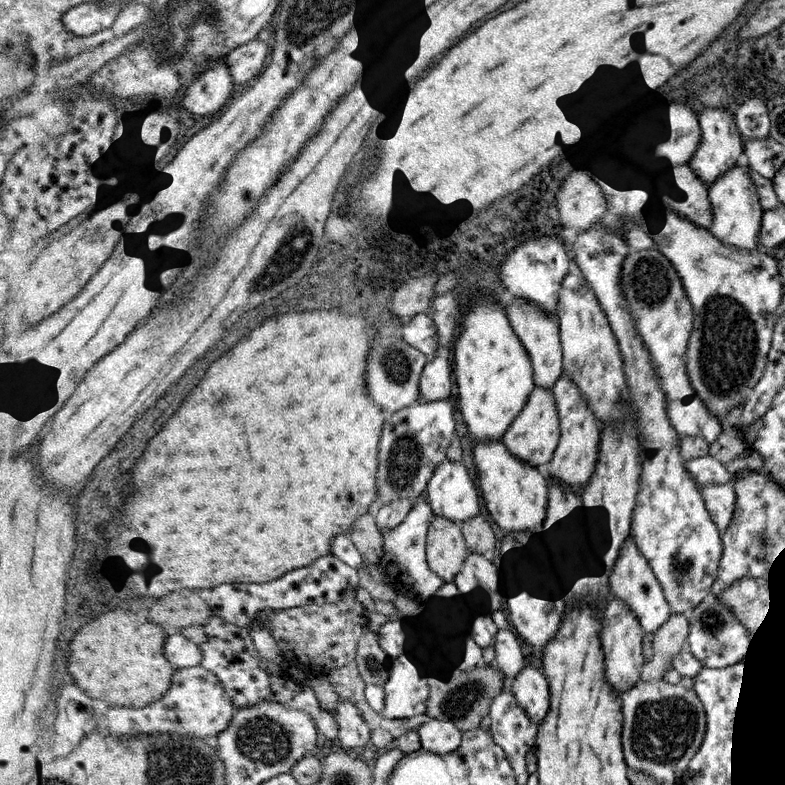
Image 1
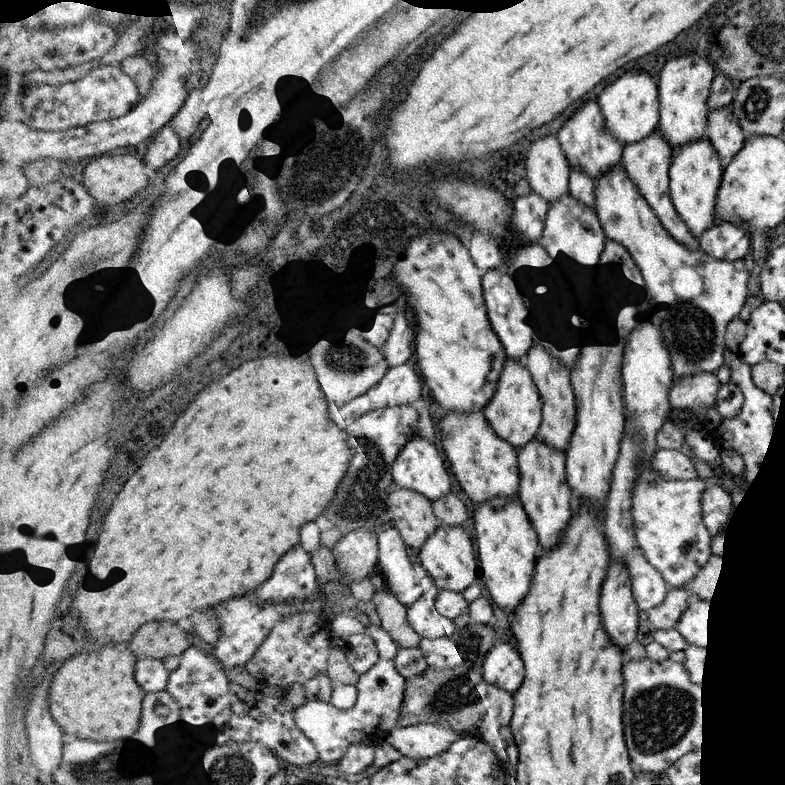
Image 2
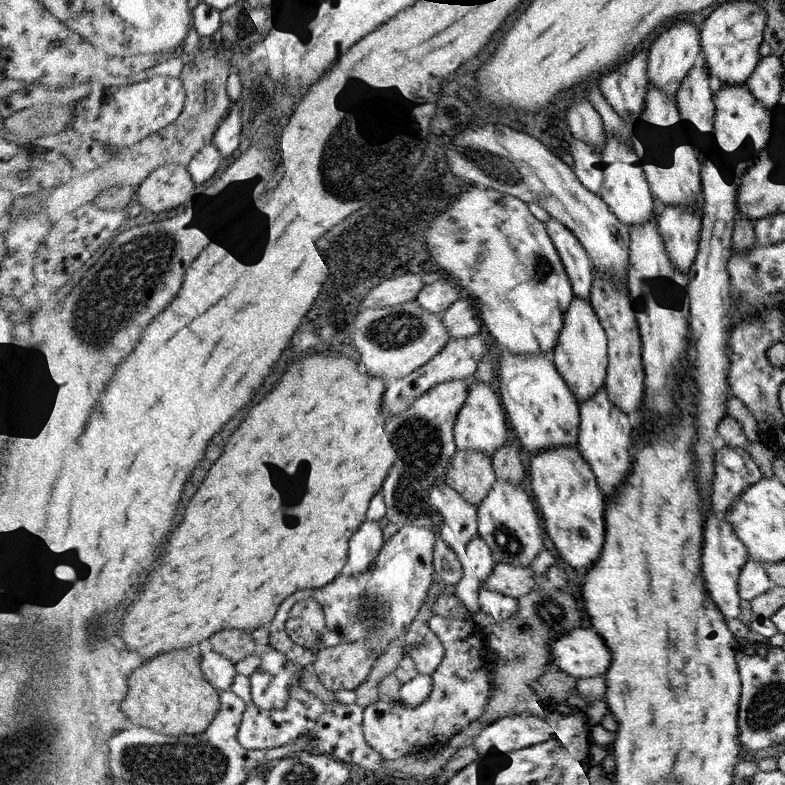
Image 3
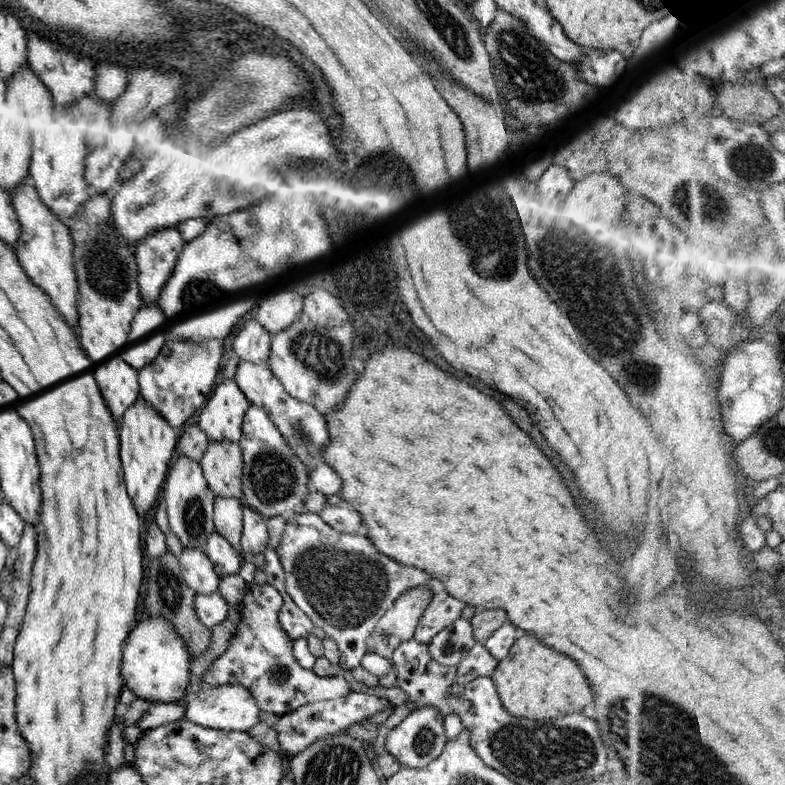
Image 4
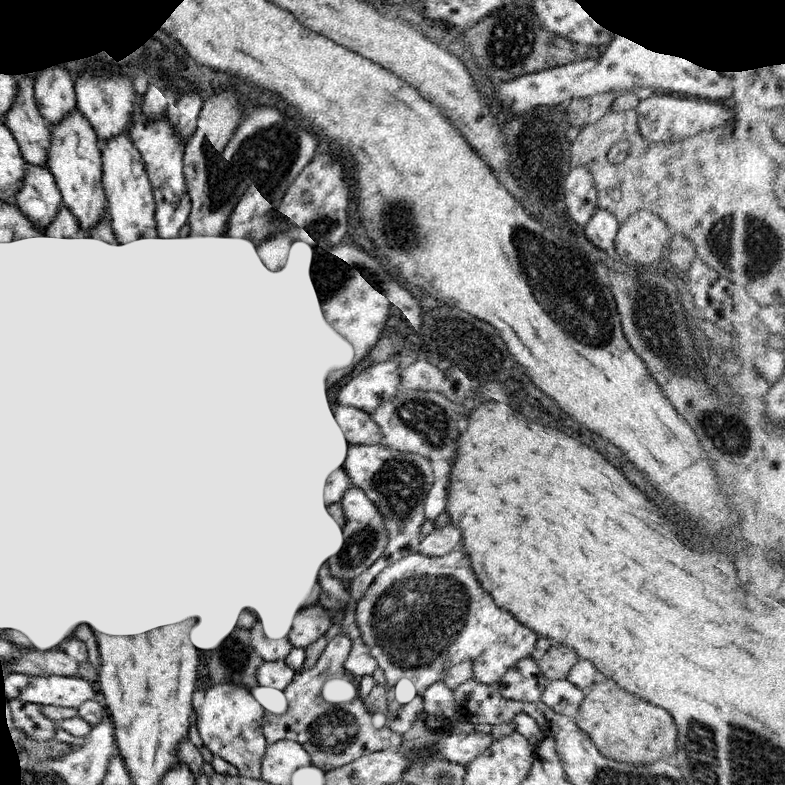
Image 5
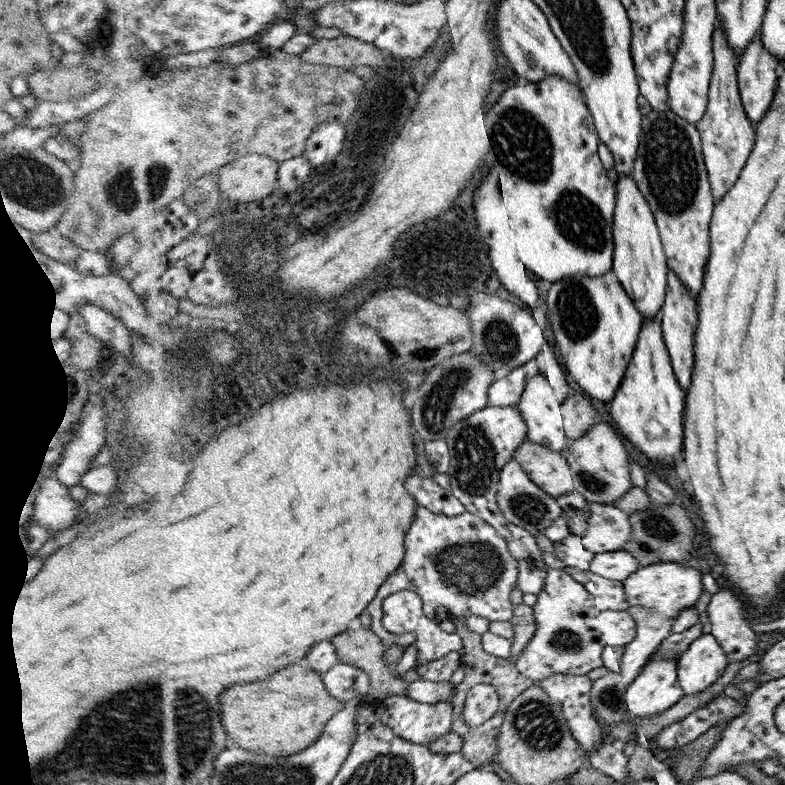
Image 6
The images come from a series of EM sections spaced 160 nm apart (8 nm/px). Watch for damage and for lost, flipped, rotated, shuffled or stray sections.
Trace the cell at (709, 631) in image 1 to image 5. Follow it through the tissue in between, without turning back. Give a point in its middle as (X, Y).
(71, 692)

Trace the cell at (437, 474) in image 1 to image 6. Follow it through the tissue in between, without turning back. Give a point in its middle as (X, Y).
(549, 424)

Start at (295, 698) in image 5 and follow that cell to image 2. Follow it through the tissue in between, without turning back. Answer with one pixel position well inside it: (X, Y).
(382, 691)

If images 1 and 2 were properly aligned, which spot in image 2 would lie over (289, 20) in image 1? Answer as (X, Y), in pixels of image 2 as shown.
(243, 23)

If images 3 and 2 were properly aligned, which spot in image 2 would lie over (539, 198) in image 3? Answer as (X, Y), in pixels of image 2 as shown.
(480, 227)

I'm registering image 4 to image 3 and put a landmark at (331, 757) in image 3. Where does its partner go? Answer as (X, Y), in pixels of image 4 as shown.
(396, 720)

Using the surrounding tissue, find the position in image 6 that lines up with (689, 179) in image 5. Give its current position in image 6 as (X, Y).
(191, 119)

